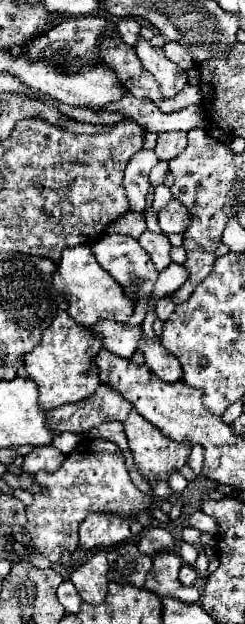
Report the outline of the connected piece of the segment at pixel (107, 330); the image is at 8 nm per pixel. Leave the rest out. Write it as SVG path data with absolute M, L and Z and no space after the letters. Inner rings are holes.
M98 321L88 329L96 335L100 335L104 349L108 349L120 357L132 357L138 347L138 341L142 337L140 325L124 325L118 321Z

